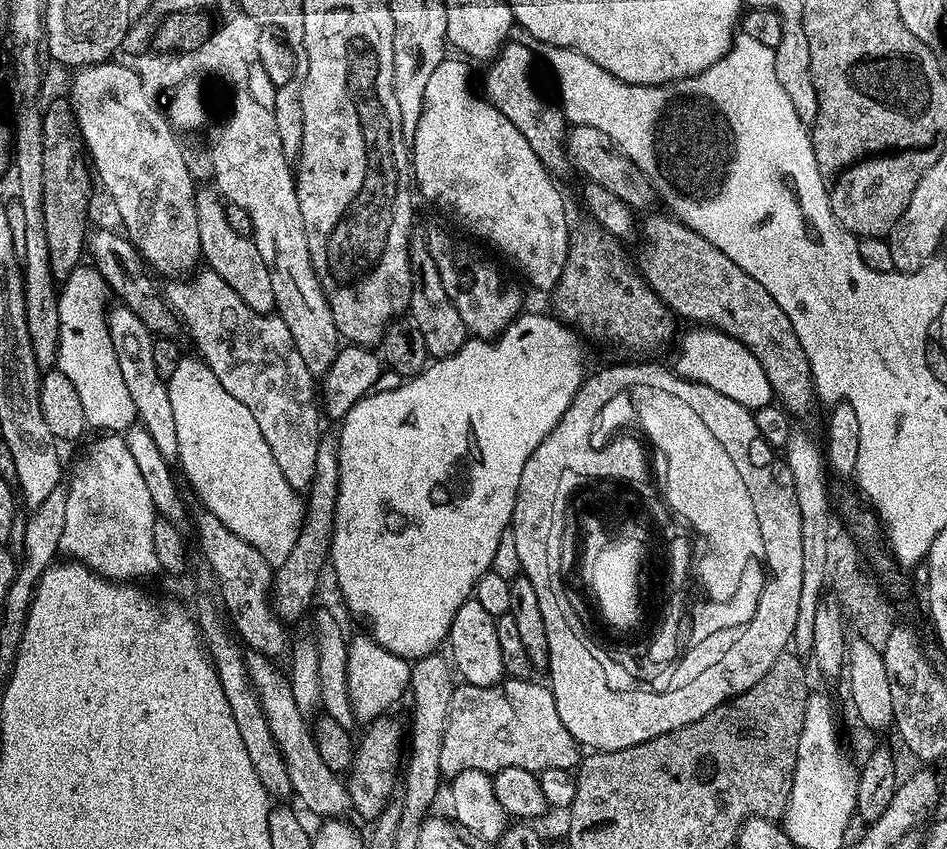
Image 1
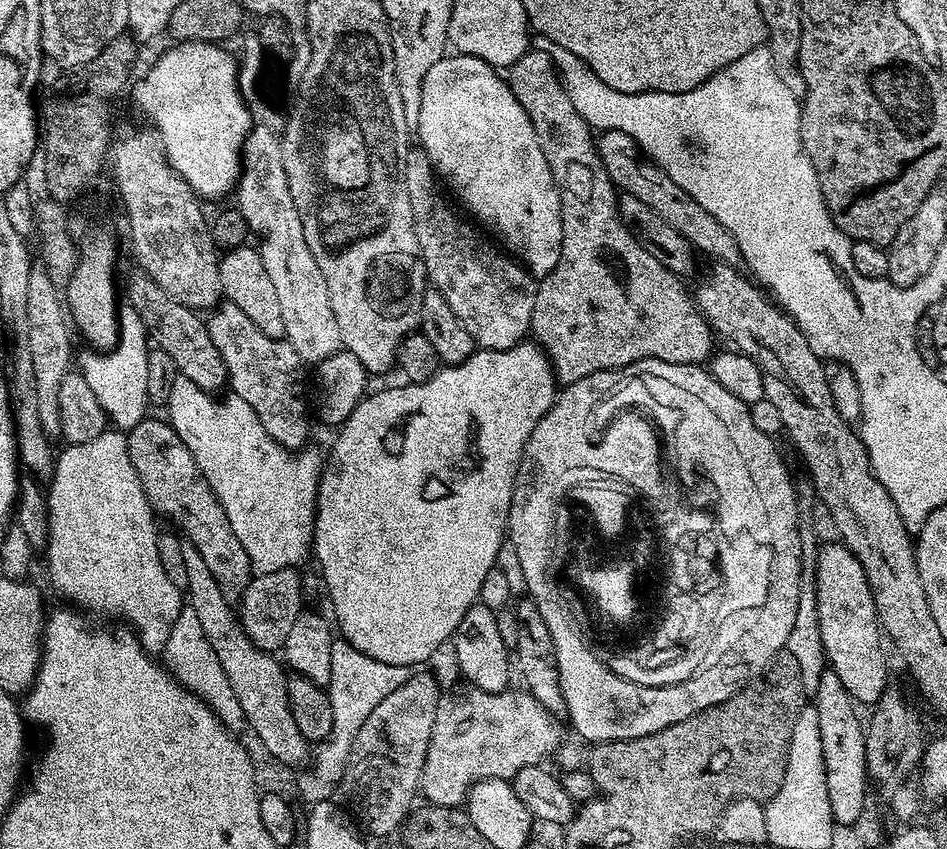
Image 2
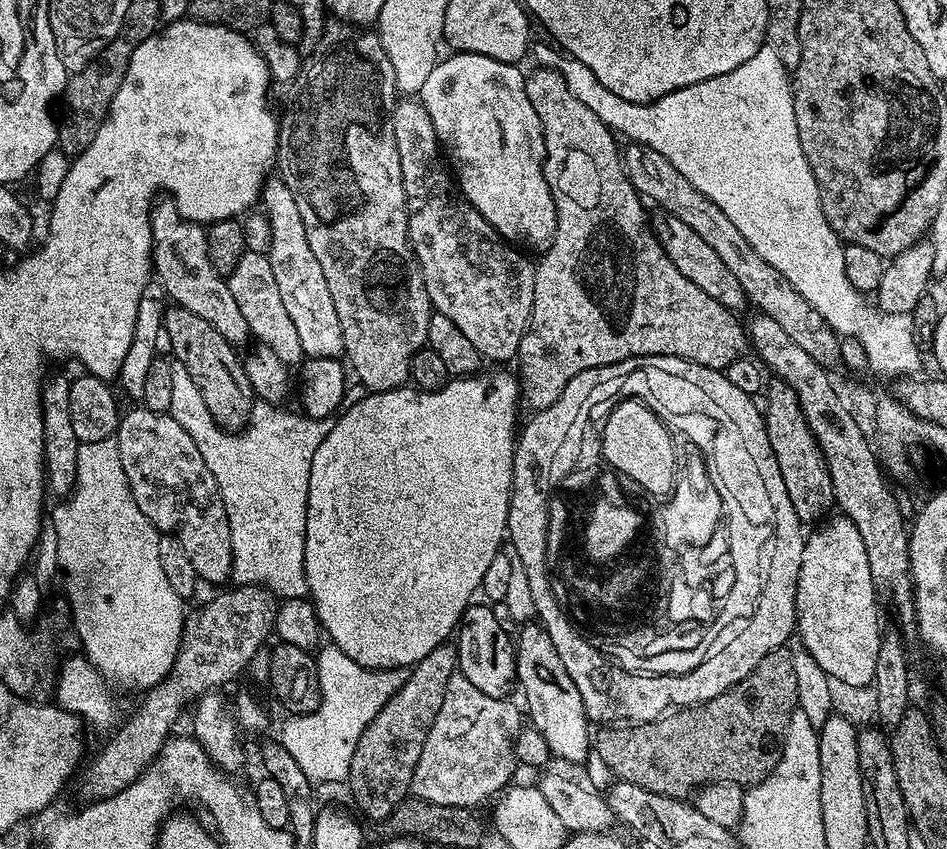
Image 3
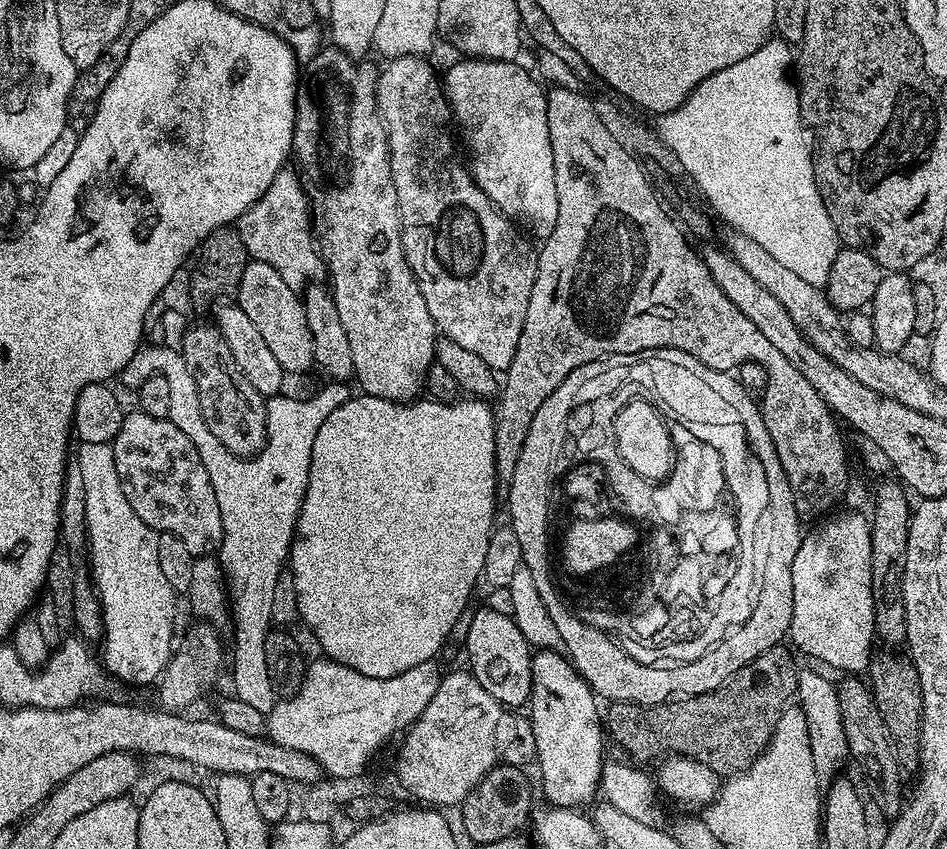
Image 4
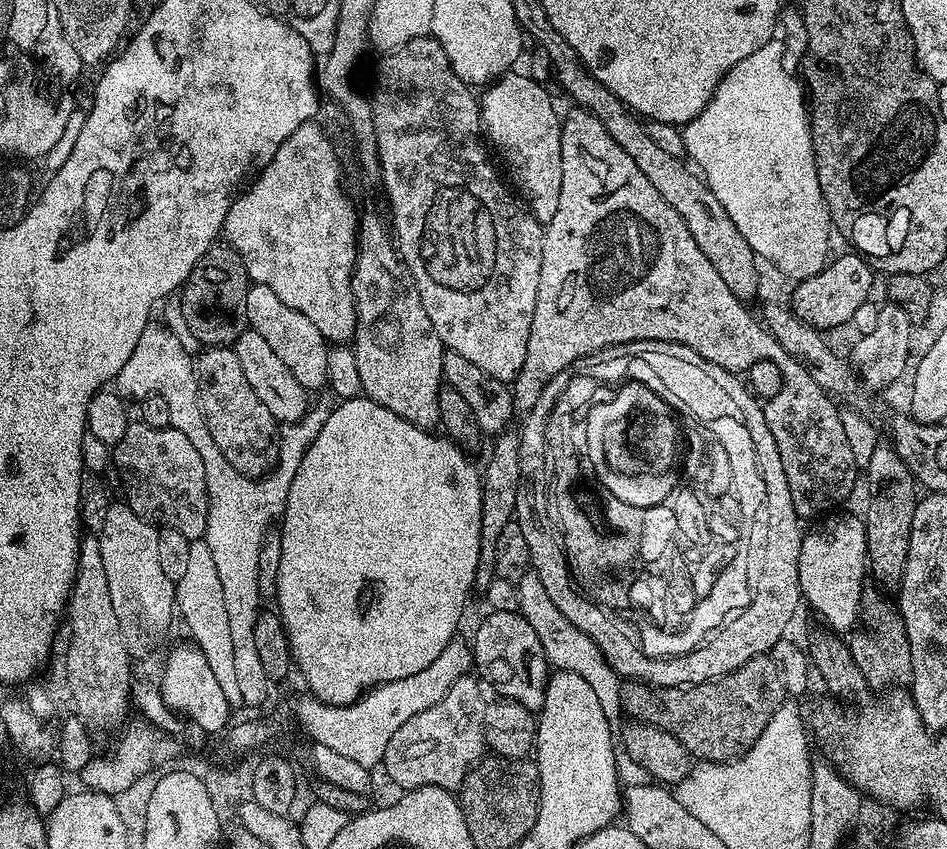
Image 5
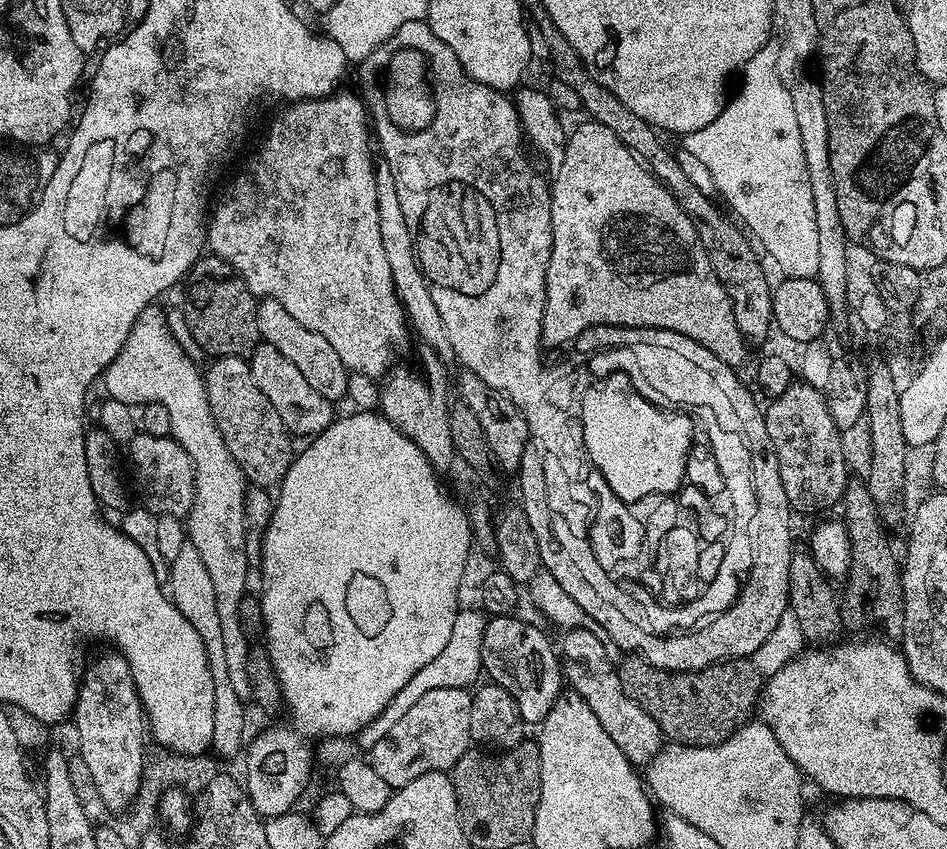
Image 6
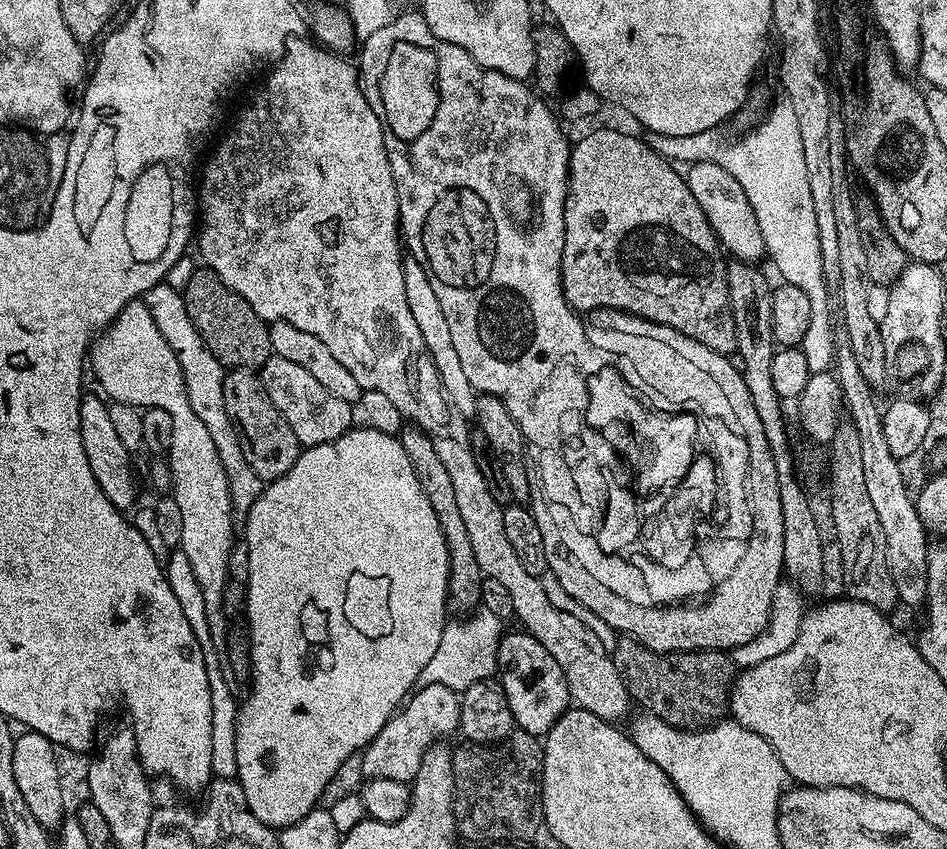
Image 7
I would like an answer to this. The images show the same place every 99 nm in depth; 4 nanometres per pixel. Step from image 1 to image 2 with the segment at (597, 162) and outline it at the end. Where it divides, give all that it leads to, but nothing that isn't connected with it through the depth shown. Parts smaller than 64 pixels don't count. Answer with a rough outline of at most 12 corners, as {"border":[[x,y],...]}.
{"border":[[600,132],[602,166],[697,253],[741,263],[735,238],[641,155],[630,134]]}

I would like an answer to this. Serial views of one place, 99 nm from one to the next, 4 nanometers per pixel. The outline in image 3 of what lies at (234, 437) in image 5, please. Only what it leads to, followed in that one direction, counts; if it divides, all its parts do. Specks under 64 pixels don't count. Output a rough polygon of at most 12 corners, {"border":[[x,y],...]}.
{"border":[[165,311],[171,355],[210,418],[247,428],[254,393],[243,359],[206,318]]}

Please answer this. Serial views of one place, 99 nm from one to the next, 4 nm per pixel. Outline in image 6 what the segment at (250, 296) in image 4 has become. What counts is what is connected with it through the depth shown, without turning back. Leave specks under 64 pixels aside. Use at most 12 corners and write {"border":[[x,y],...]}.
{"border":[[271,298],[257,303],[261,341],[339,402],[350,375],[334,346]]}

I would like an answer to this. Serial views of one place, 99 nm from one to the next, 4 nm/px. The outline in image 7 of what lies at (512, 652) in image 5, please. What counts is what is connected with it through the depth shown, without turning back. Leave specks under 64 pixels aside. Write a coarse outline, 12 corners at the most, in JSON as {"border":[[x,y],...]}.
{"border":[[529,632],[500,637],[515,727],[540,738],[570,707],[562,666]]}

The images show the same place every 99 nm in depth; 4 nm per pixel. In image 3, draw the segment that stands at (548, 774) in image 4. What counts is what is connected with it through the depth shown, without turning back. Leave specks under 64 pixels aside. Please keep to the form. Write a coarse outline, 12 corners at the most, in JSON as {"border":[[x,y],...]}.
{"border":[[550,634],[514,640],[531,727],[553,757],[583,765],[590,721]]}

